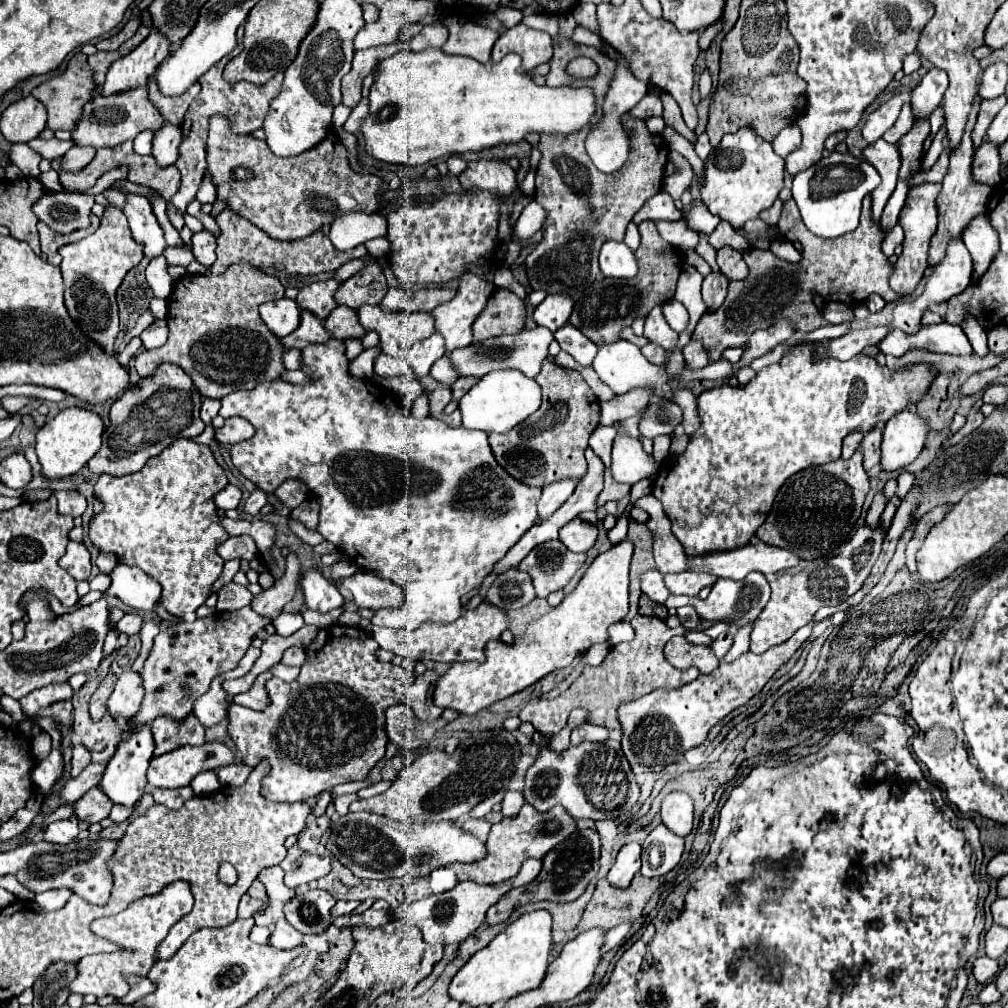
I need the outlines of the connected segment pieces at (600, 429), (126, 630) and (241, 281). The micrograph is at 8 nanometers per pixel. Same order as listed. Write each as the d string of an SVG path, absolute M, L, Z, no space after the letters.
M598 425L589 439L589 446L603 461L606 469L611 466L611 449L616 433L613 426Z
M125 614L119 622L117 622L117 628L123 632L123 634L137 634L141 630L141 616L139 614Z
M233 264L223 274L179 278L169 302L169 340L155 350L143 350L135 356L139 376L151 376L161 364L181 366L193 380L193 386L205 398L223 398L235 390L253 390L265 380L275 380L285 372L281 342L261 322L259 306L283 298L285 288L279 278L261 272L249 264Z

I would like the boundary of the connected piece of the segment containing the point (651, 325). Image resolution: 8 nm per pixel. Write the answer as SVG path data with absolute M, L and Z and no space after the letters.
M655 306L655 308L649 312L649 316L645 318L645 336L647 336L651 342L663 346L665 350L677 346L677 332L671 330L669 324L665 322L663 312L661 312L661 306Z

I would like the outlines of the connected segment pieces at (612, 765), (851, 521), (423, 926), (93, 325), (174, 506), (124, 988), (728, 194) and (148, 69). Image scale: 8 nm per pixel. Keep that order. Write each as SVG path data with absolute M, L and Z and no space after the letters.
M609 738L605 742L581 742L563 752L555 752L551 746L541 748L525 774L523 796L527 804L541 812L561 804L573 818L601 820L627 814L639 800L639 786L621 752L619 740Z
M857 450L849 460L839 458L823 466L805 468L781 486L767 520L757 530L757 536L759 540L781 546L803 560L829 558L851 538L867 492L869 476L863 468L861 450Z
M525 860L521 864L521 872L505 882L499 884L487 884L487 886L479 886L475 882L459 882L453 890L447 890L443 894L435 894L423 900L415 900L411 904L407 904L405 908L397 908L397 918L405 918L405 922L417 926L423 932L423 940L427 944L461 944L469 934L473 934L481 922L485 920L485 912L489 910L489 906L493 906L495 902L501 900L503 894L507 894L511 888L517 886L525 886L529 882L533 882L537 878L541 870L541 860Z
M111 206L101 218L101 226L91 236L61 246L59 250L63 262L61 272L65 278L65 306L69 316L79 324L79 328L97 342L105 354L115 354L115 338L119 334L119 310L117 310L117 288L121 286L125 274L143 260L143 248L133 240L129 222L123 210Z
M177 438L177 442L173 442L167 450L163 450L159 456L151 458L141 470L133 472L133 474L125 474L125 476L111 476L111 474L101 474L99 480L95 482L95 498L101 500L103 504L103 510L99 514L95 514L91 518L91 526L89 526L89 538L95 546L97 552L101 554L113 554L117 556L117 562L125 562L127 566L137 566L141 568L145 574L149 574L153 580L157 580L161 584L161 606L173 614L173 616L185 616L185 614L193 614L199 606L205 604L205 600L211 596L211 588L213 588L213 582L221 576L221 570L225 566L225 560L217 554L217 546L221 542L225 542L229 538L229 534L225 534L223 526L221 526L221 518L217 514L217 506L213 502L215 494L221 492L225 486L227 486L227 476L223 472L223 468L217 464L215 456L213 456L213 450L205 444L197 444L193 438Z
M175 880L165 890L161 890L161 894L139 898L137 902L131 902L123 912L95 920L91 924L93 934L97 934L97 938L115 942L117 946L121 946L121 950L105 952L105 954L91 954L91 956L81 958L77 964L77 978L69 986L71 992L93 994L97 998L105 994L113 994L119 998L125 996L129 992L127 978L129 976L147 978L149 970L153 968L157 960L157 946L165 940L165 934L169 932L169 928L175 922L179 922L181 916L189 914L189 910L193 908L193 902L195 900L193 900L189 882Z
M741 128L735 134L725 134L719 148L709 154L701 198L711 214L739 230L747 220L755 220L763 210L773 206L783 188L783 176L785 160L773 152L771 144L765 142L755 130Z
M151 28L151 34L127 56L115 60L109 66L101 94L115 94L129 88L147 84L147 78L159 66L159 62L169 54L169 38L157 28Z

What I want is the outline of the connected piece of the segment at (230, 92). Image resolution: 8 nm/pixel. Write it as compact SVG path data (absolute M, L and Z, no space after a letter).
M239 50L231 52L221 62L217 62L207 74L203 74L203 78L199 78L201 92L193 100L193 104L189 106L189 110L185 114L185 122L181 124L183 140L181 140L179 158L177 158L177 168L181 170L181 182L178 191L171 198L171 204L183 214L186 212L189 202L196 198L197 188L201 184L201 170L207 168L205 140L207 140L207 132L209 132L209 116L223 114L223 116L233 120L233 130L235 132L253 132L253 130L261 128L261 122L265 120L265 114L269 112L271 100L277 98L277 94L281 92L283 72L279 76L273 76L265 86L253 86L251 82L235 82L235 84L225 82L225 78L223 78L225 68L223 66L227 66L229 60L235 58L237 54L239 54Z

